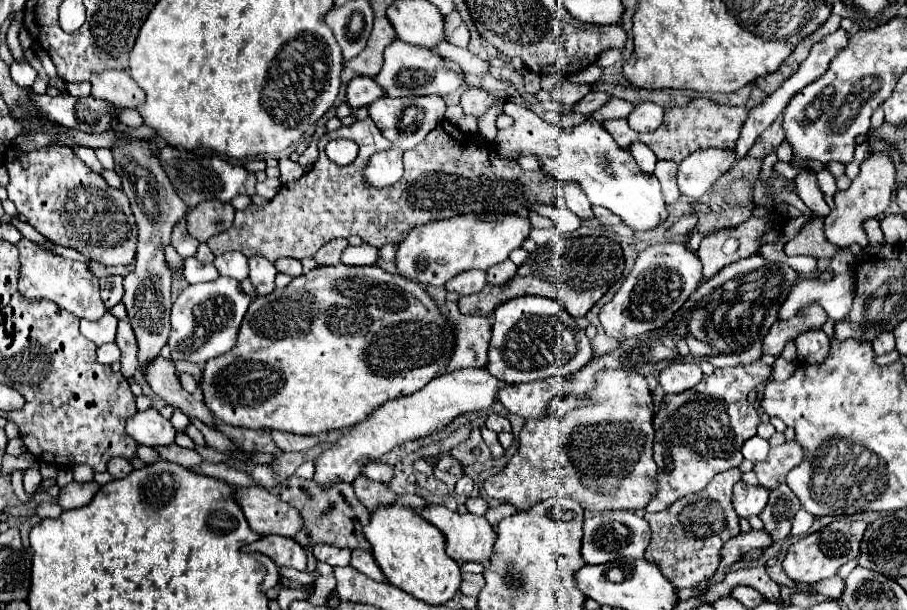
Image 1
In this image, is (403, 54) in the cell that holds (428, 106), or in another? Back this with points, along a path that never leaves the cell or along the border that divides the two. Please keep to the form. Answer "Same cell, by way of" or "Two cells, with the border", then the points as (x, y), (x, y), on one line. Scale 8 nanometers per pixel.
Two cells, with the border (384, 96), (399, 98), (402, 96), (410, 97), (438, 95), (443, 98)

